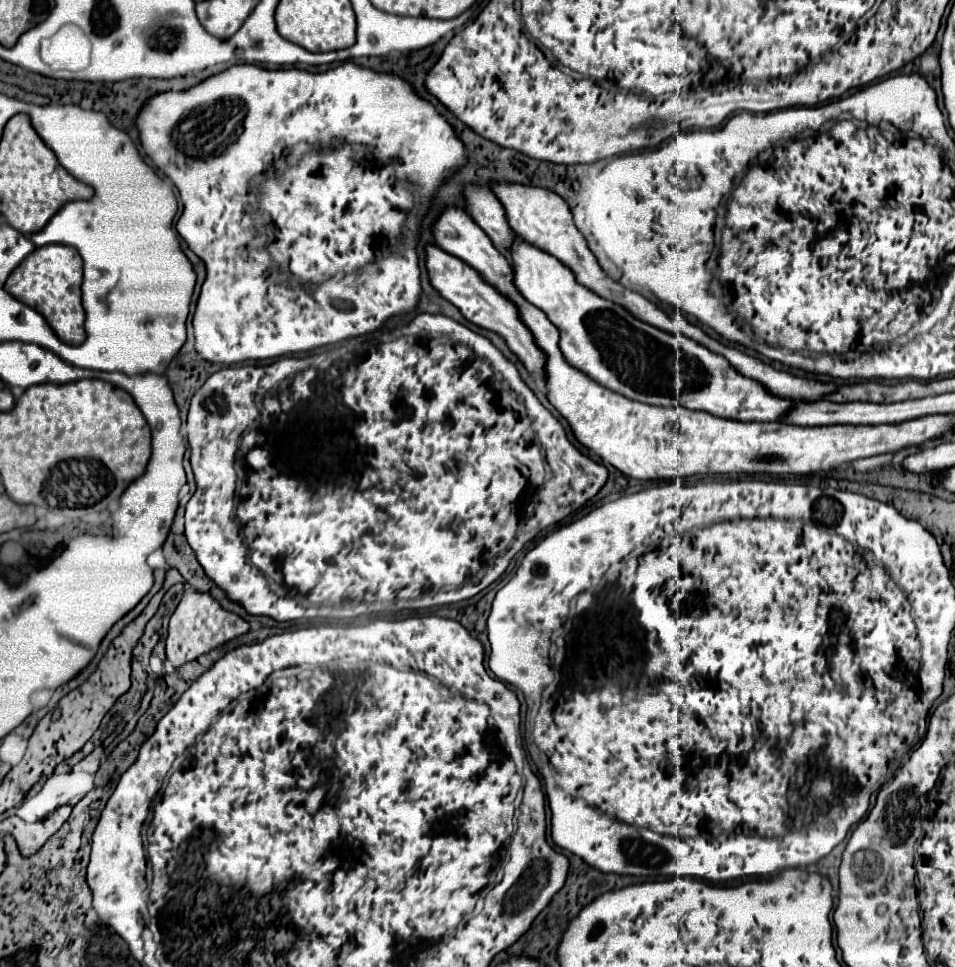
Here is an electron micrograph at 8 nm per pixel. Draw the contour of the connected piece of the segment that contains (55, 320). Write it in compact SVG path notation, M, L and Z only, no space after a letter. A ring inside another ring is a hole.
M49 244L35 248L7 278L5 290L23 304L41 312L53 332L67 344L81 344L85 340L85 312L81 306L81 278L83 260L71 246Z

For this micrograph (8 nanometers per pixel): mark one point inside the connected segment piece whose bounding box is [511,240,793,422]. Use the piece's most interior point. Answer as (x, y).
(603, 340)

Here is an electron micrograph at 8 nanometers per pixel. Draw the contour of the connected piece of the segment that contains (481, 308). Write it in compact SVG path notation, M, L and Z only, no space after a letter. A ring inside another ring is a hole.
M427 246L427 270L429 270L431 284L441 292L441 296L445 300L449 300L451 304L455 304L469 322L501 334L505 338L507 346L525 364L525 368L529 372L537 372L537 374L543 376L545 356L535 346L531 332L525 328L525 324L521 324L521 320L517 316L517 308L515 308L515 304L511 300L507 300L491 284L487 284L471 266L467 266L463 260L447 254L439 246Z

